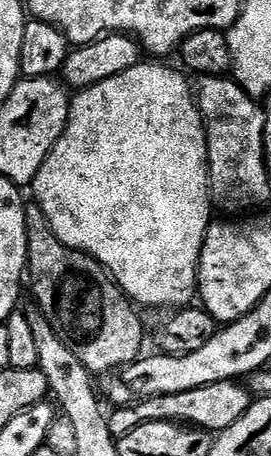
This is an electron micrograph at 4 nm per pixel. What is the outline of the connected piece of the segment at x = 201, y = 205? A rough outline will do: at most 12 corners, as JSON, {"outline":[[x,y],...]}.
{"outline":[[141,62],[71,97],[30,185],[137,305],[198,296],[208,139]]}

